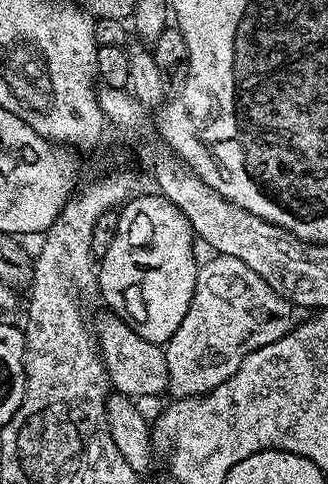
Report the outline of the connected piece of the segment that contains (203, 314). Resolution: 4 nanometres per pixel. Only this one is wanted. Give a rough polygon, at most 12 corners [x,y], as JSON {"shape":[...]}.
{"shape":[[236,256],[199,265],[164,346],[198,398],[294,329],[294,303]]}

